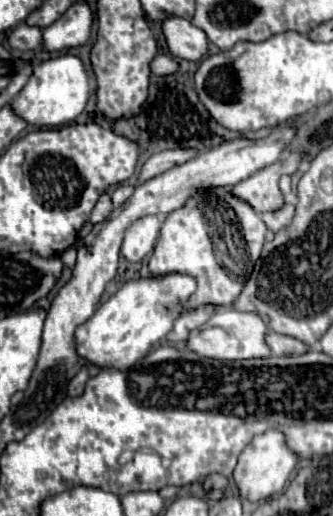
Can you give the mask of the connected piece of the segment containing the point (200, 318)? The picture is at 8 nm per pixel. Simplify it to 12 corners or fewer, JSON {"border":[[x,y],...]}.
{"border":[[218,305],[184,313],[176,319],[168,339],[184,343],[188,331],[202,327]]}

